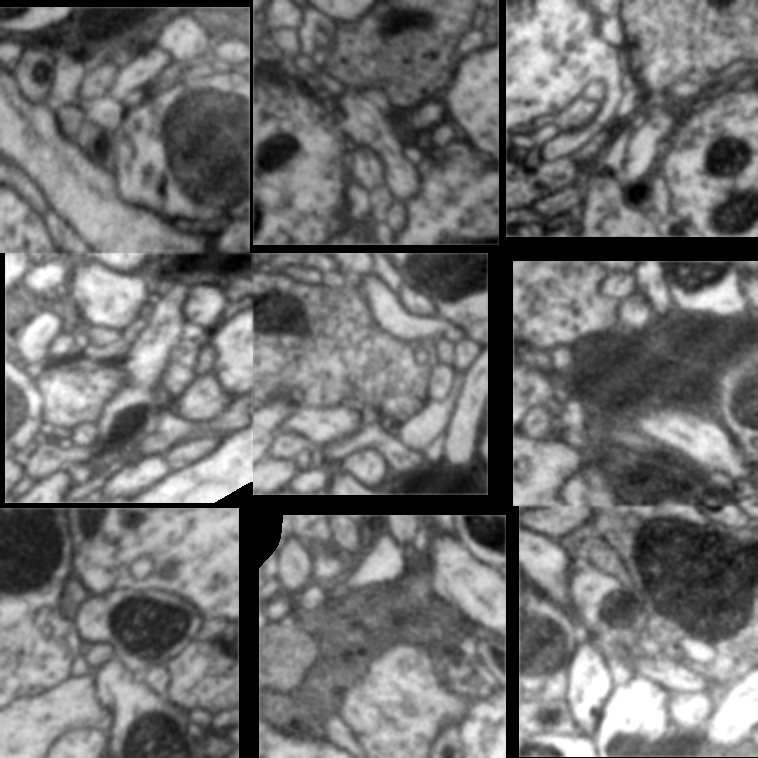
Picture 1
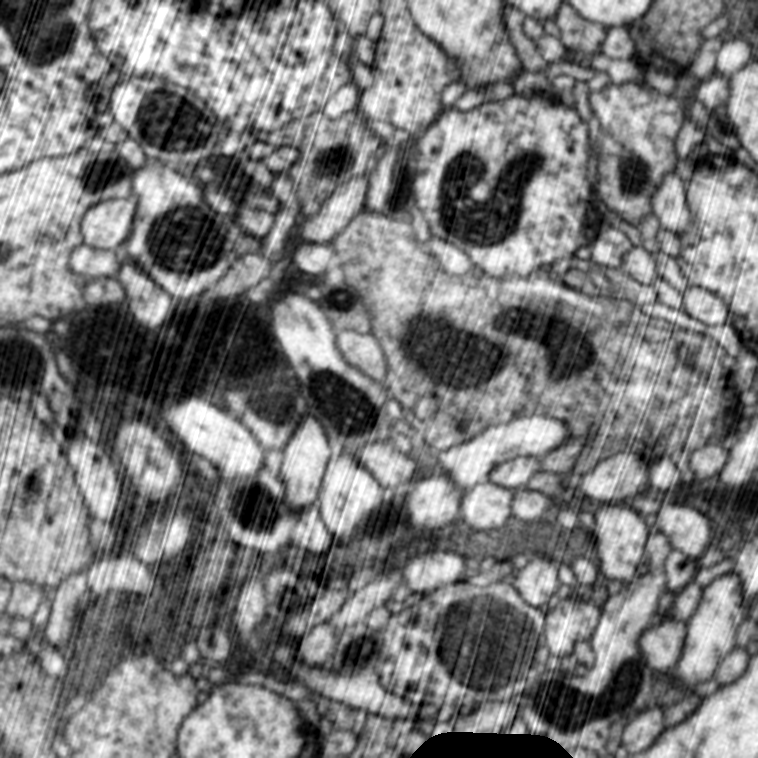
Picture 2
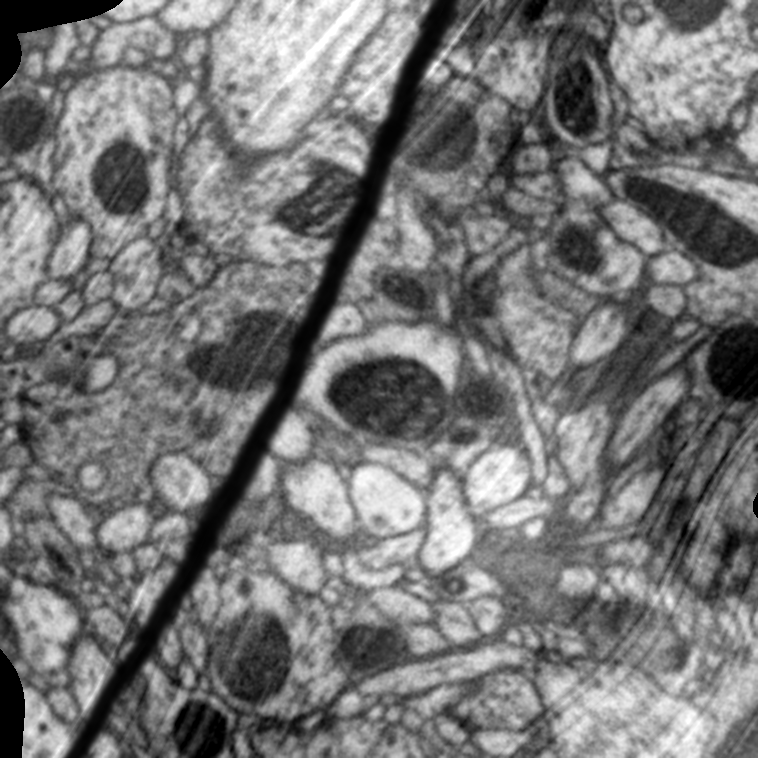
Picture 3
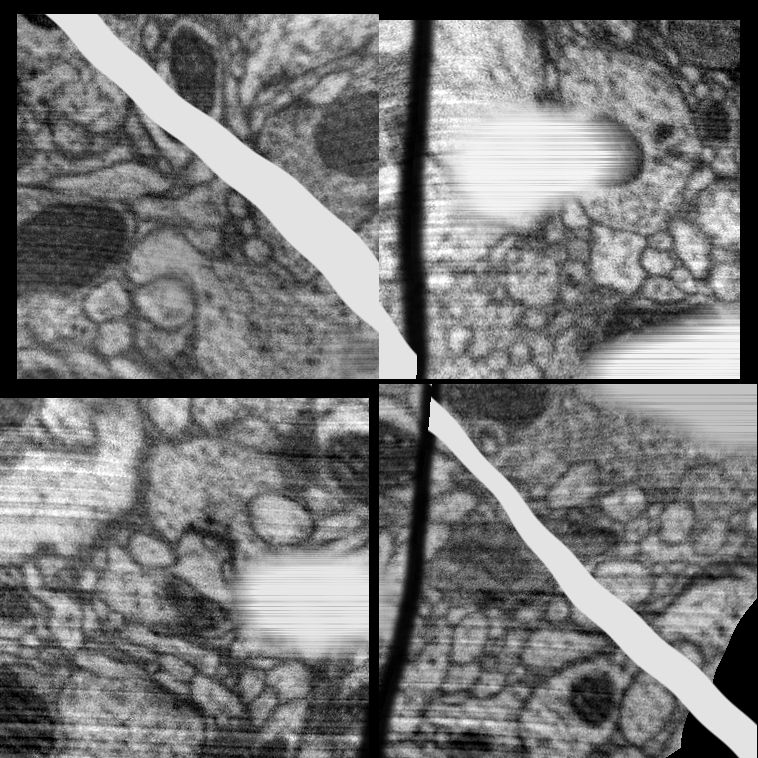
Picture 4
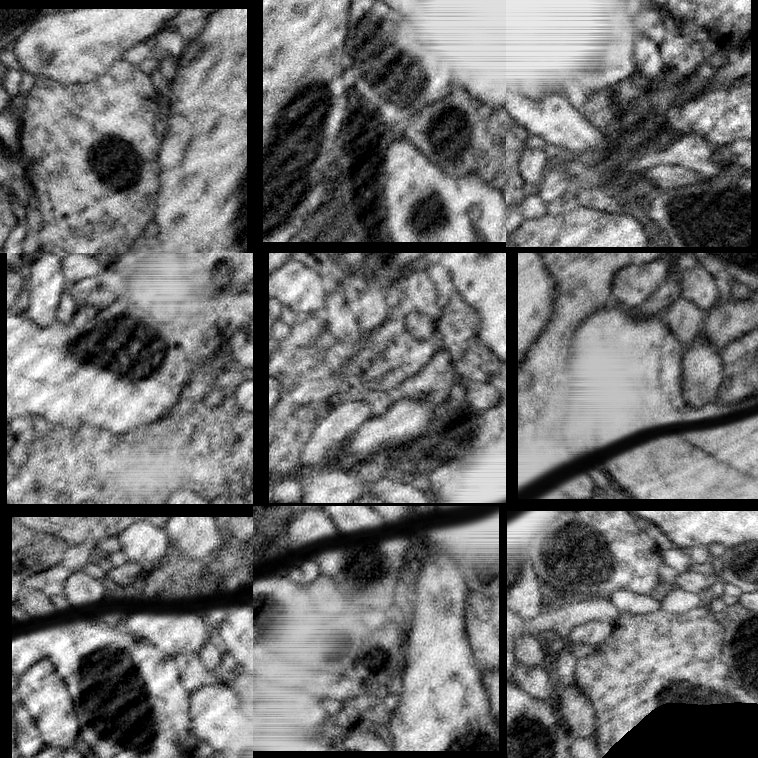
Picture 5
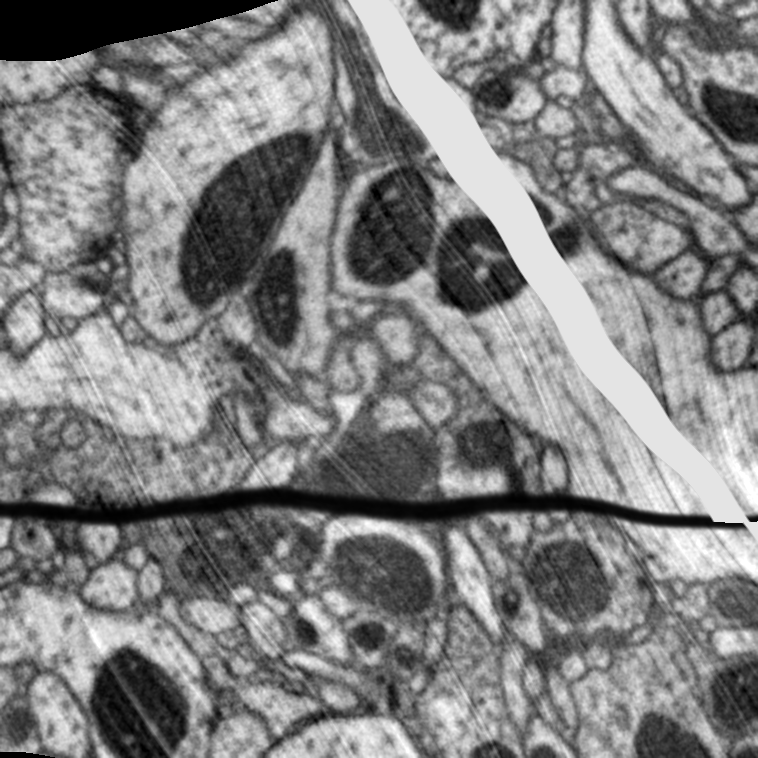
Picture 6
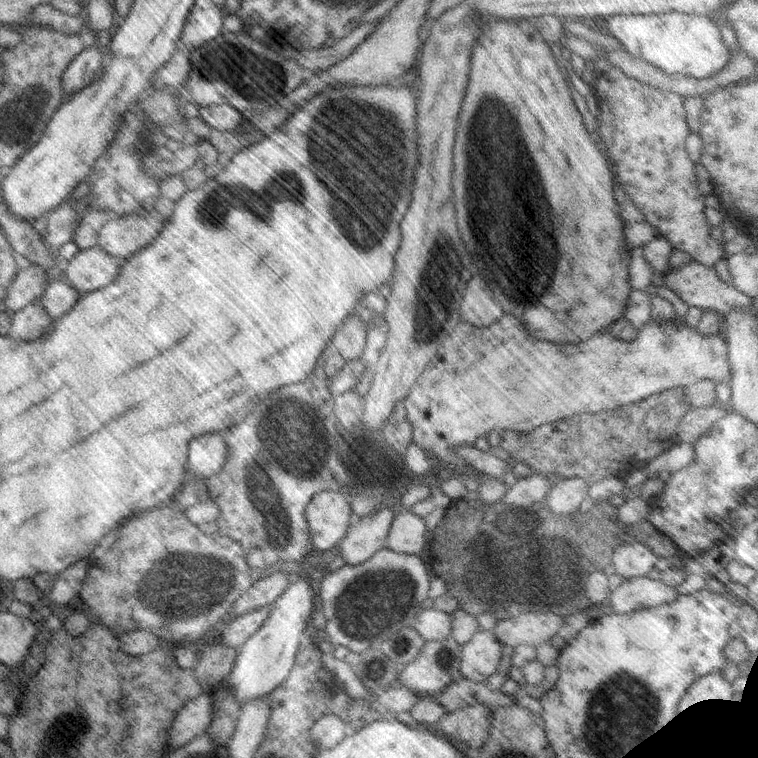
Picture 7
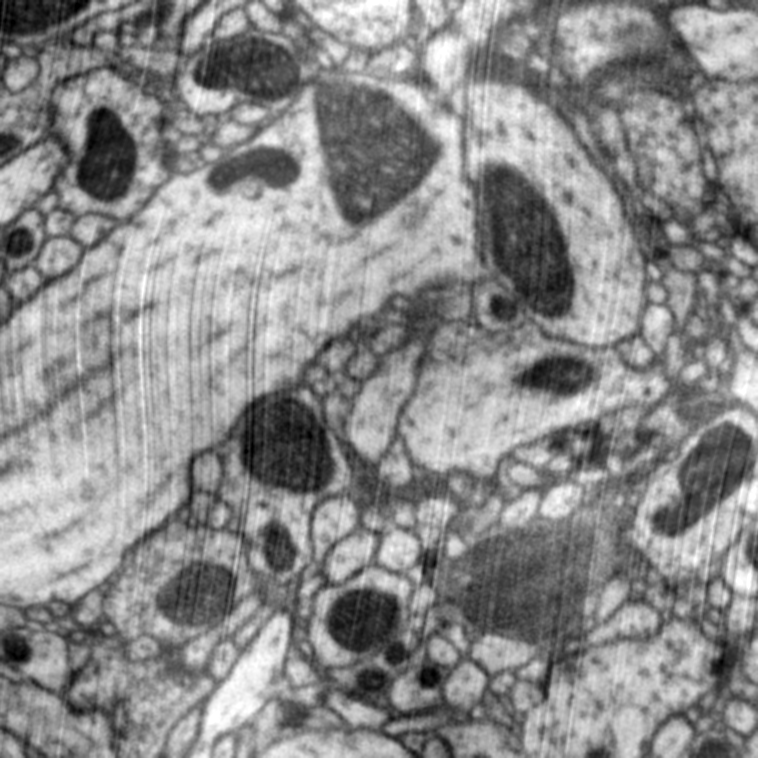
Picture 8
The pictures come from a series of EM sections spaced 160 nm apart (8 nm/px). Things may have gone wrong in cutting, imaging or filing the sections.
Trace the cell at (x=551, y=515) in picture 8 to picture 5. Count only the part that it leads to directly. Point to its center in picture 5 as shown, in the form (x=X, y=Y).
(x=141, y=542)

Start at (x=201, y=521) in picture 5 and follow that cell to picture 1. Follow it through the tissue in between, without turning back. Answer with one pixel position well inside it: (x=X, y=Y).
(x=370, y=467)

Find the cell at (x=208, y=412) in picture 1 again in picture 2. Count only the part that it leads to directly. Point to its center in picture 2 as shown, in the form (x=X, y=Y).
(x=662, y=649)

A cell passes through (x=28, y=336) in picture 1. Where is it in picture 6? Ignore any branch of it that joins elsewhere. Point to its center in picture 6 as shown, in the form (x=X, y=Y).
(x=266, y=636)

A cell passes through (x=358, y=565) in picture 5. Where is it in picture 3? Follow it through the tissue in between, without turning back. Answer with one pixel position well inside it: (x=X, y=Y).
(x=317, y=491)

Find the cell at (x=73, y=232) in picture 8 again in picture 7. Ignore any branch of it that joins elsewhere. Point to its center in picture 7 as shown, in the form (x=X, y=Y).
(x=121, y=238)

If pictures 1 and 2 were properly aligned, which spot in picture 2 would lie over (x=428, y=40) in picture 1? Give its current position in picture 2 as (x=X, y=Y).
(x=685, y=40)

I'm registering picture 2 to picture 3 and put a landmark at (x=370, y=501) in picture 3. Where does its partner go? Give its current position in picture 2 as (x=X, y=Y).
(x=364, y=518)

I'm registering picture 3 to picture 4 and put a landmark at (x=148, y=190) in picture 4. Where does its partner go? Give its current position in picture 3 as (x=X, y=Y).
(x=617, y=165)

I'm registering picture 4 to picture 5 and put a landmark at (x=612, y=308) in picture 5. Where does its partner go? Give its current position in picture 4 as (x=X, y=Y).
(x=172, y=333)

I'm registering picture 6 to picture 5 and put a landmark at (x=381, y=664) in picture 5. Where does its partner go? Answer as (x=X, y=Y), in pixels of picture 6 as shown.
(x=411, y=658)

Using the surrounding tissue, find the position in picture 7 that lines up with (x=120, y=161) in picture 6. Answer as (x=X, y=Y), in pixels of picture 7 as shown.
(x=596, y=130)

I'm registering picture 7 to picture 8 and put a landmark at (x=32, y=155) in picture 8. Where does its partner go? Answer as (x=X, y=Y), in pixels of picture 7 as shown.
(x=33, y=153)

